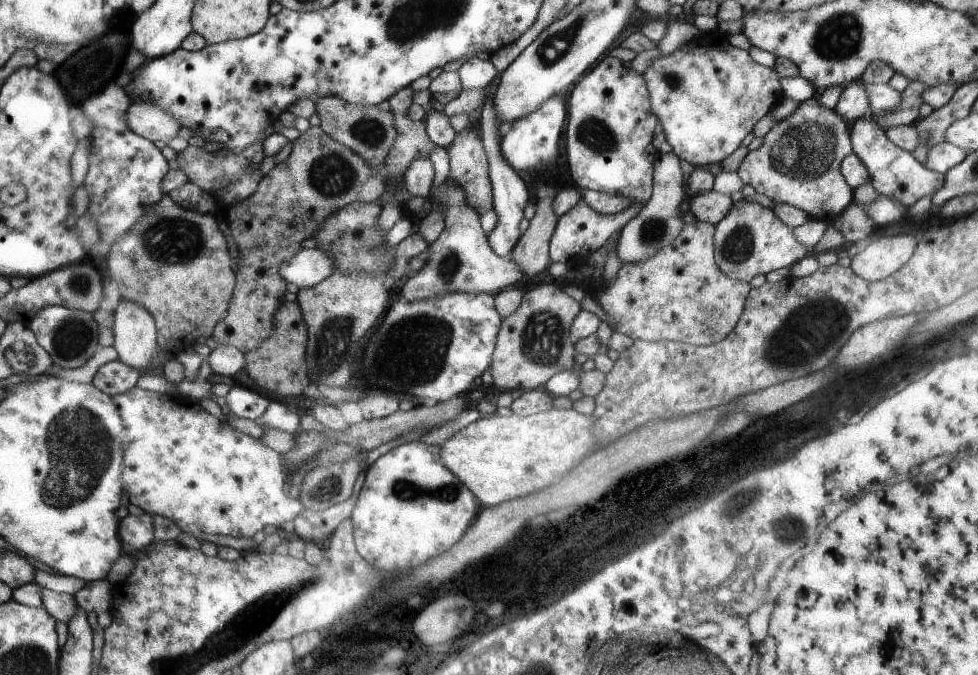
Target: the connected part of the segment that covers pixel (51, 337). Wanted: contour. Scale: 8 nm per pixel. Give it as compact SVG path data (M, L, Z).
M51 305L43 308L30 322L38 341L45 347L58 368L81 368L85 366L91 356L99 350L101 324L93 313L70 309L63 305Z

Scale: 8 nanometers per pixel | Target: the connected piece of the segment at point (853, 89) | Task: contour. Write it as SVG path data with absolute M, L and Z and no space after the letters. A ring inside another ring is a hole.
M861 80L847 84L838 96L833 110L846 122L850 123L865 114L869 107L868 96Z

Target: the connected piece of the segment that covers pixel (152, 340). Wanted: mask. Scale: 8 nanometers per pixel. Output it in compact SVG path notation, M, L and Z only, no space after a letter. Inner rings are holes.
M122 297L113 316L113 346L119 359L141 372L157 350L154 318L139 304Z

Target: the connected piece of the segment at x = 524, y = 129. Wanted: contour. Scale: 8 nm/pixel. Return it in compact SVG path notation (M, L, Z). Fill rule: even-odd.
M560 92L549 97L539 108L505 129L498 147L504 161L514 171L530 169L537 174L545 174L551 170L551 164L557 156L557 140L565 118L565 104L559 95Z

